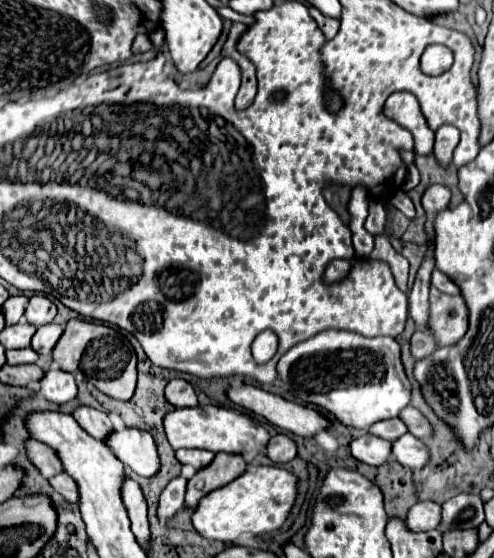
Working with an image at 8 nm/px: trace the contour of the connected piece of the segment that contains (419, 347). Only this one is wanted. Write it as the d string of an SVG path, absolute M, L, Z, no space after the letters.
M416 331L412 335L412 341L410 341L410 349L412 349L412 355L416 359L424 359L428 357L432 351L436 351L436 341L430 337L430 333L424 333L424 331Z

